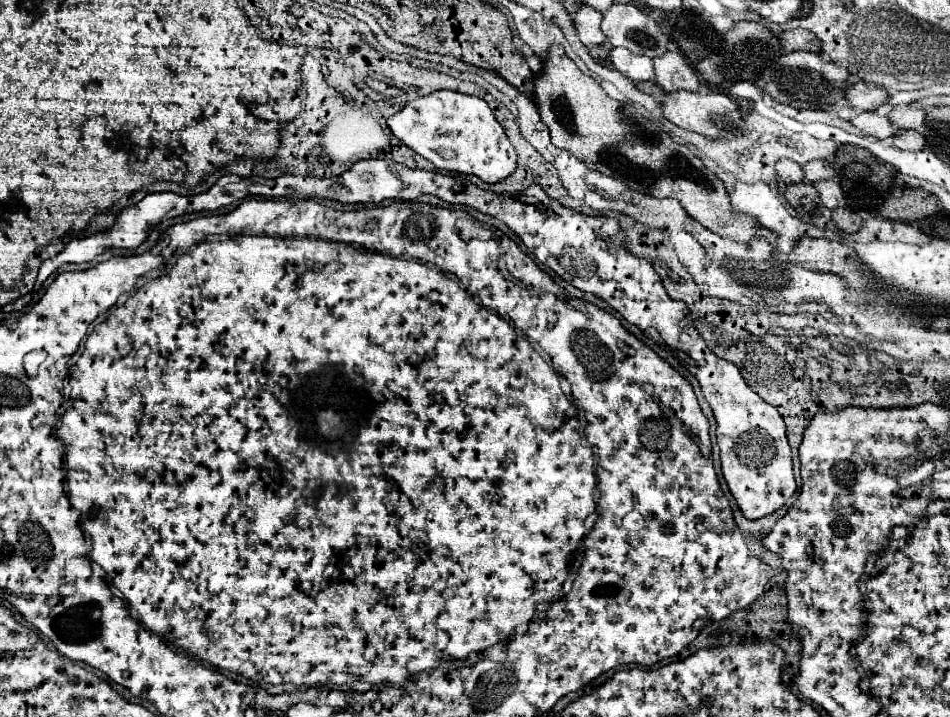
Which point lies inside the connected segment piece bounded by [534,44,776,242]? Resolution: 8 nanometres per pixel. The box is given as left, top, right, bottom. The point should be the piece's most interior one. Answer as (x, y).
(608, 136)

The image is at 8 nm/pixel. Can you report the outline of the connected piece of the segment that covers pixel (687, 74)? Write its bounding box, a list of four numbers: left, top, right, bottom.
[654,52,700,92]

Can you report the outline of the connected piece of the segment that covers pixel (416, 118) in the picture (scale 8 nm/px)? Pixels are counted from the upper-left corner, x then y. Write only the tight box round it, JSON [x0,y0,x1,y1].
[388,90,516,184]

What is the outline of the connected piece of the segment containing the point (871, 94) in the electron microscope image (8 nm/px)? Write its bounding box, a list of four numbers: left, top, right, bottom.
[846,82,888,112]

